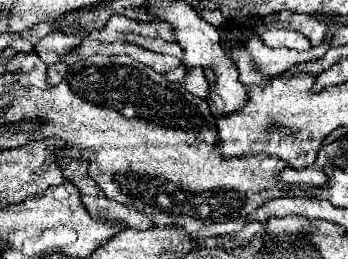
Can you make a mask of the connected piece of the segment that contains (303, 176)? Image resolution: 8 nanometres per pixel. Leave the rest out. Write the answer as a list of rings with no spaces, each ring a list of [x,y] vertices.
[[[318,157],[318,161],[306,169],[284,169],[280,179],[284,183],[308,183],[308,185],[322,185],[326,183],[326,175],[322,171],[322,159]]]

